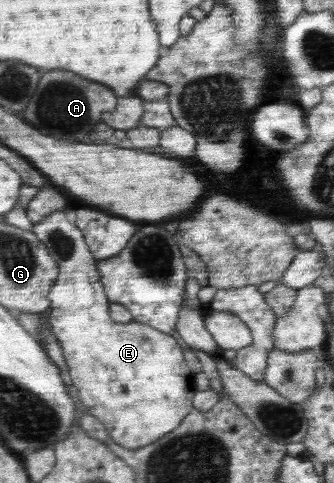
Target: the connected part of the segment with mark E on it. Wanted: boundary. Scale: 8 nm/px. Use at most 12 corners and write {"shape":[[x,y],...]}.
{"shape":[[71,216],[32,231],[58,263],[48,321],[113,442],[143,448],[194,409],[171,335],[110,318]]}

